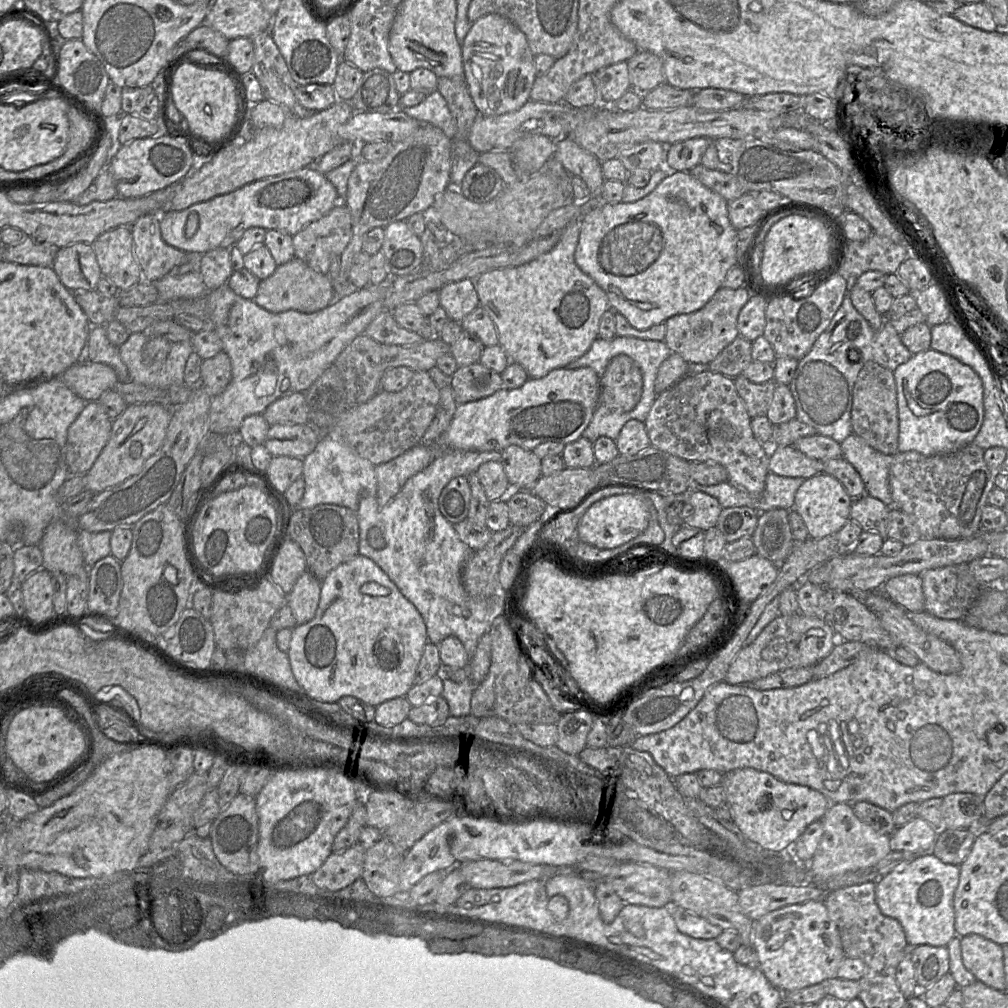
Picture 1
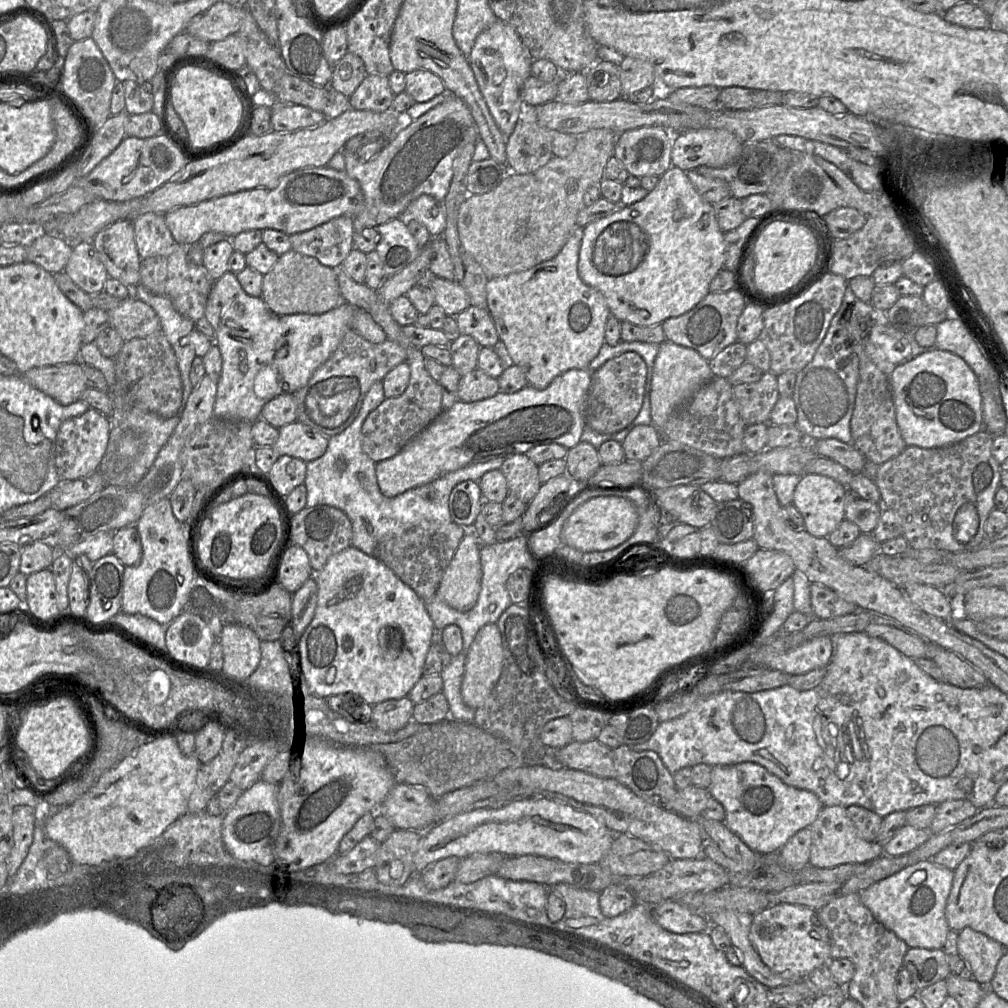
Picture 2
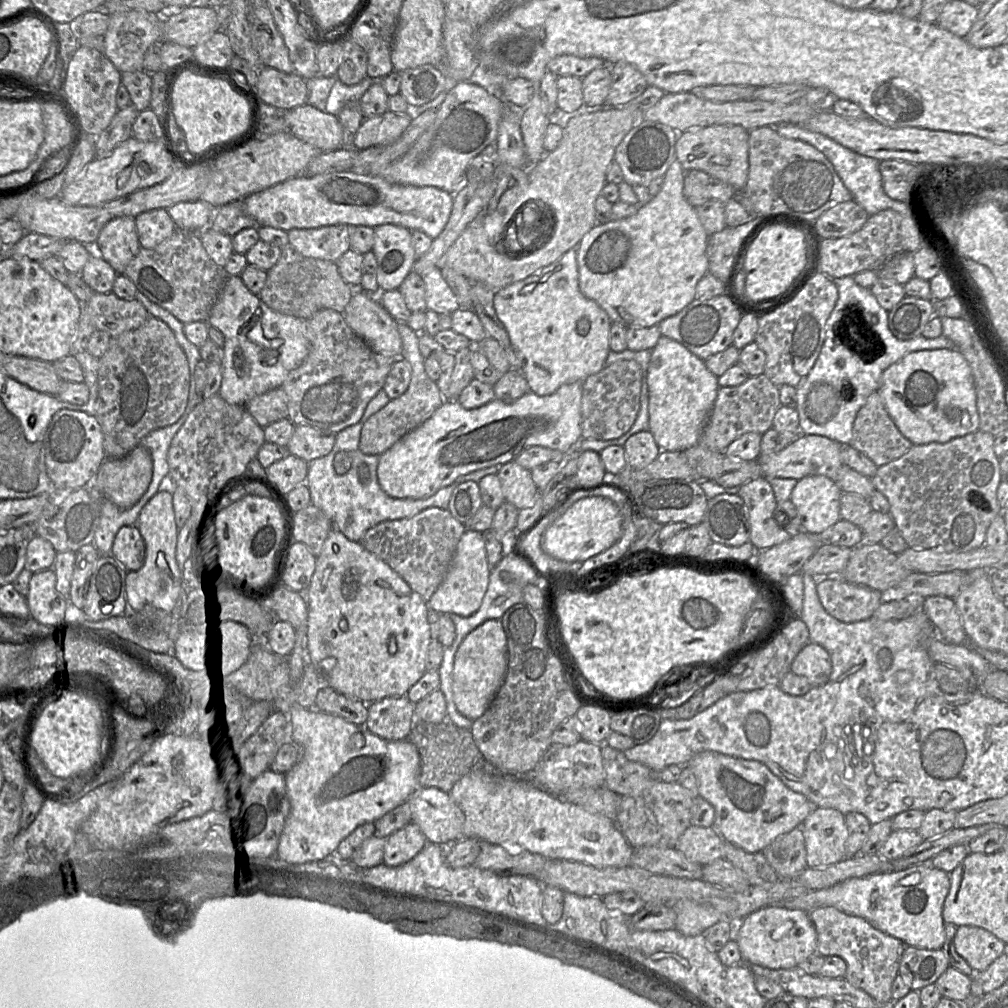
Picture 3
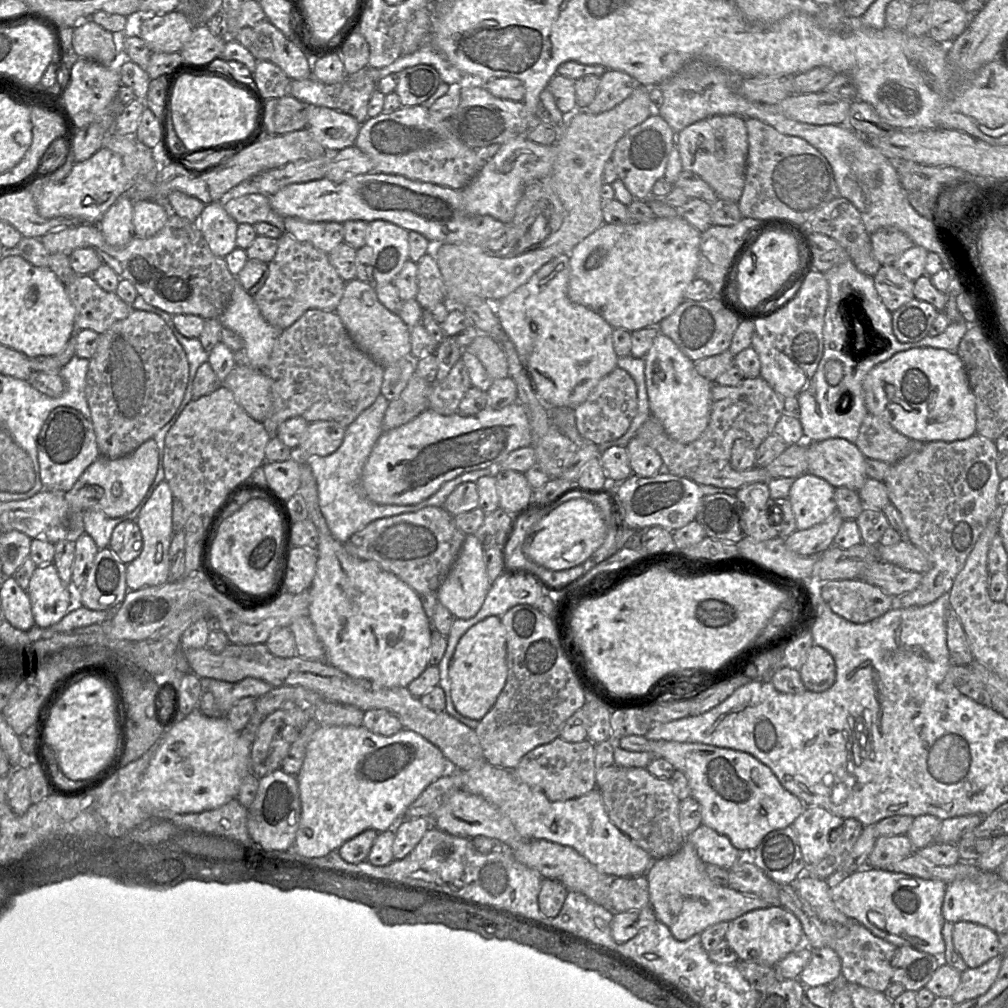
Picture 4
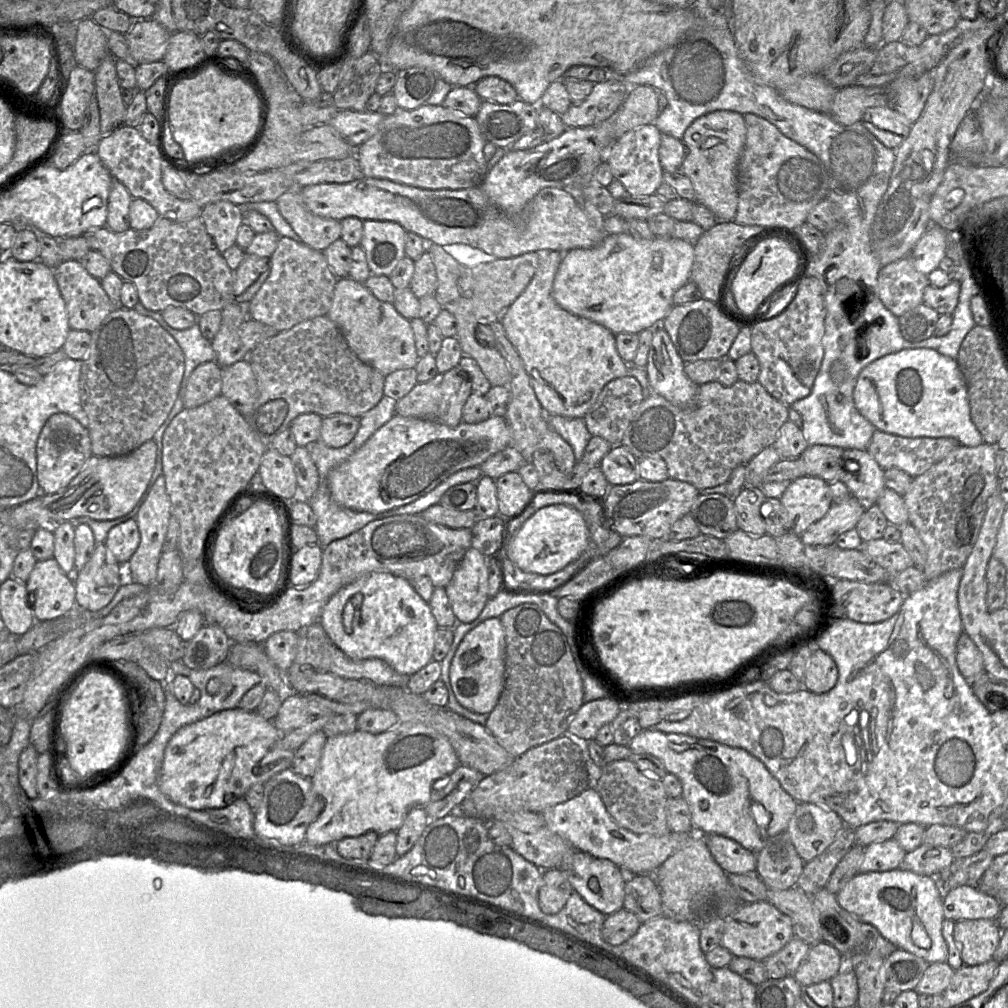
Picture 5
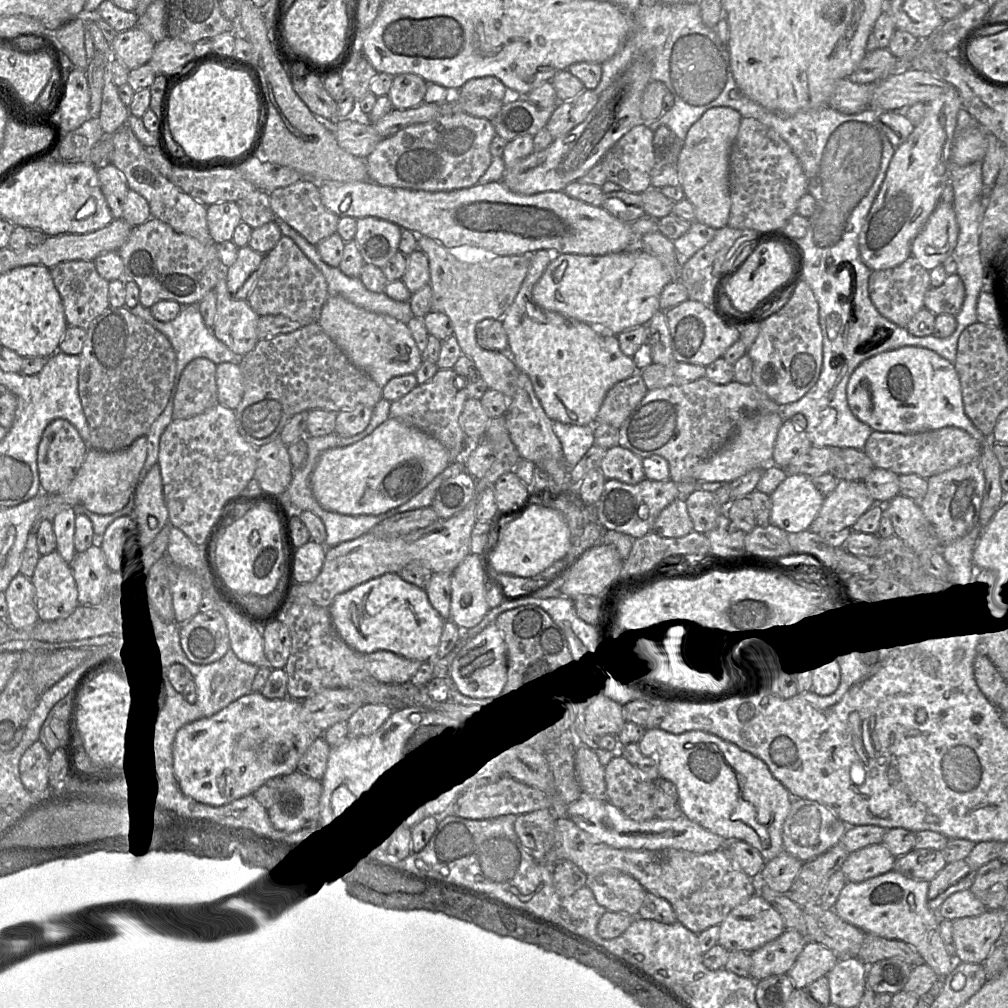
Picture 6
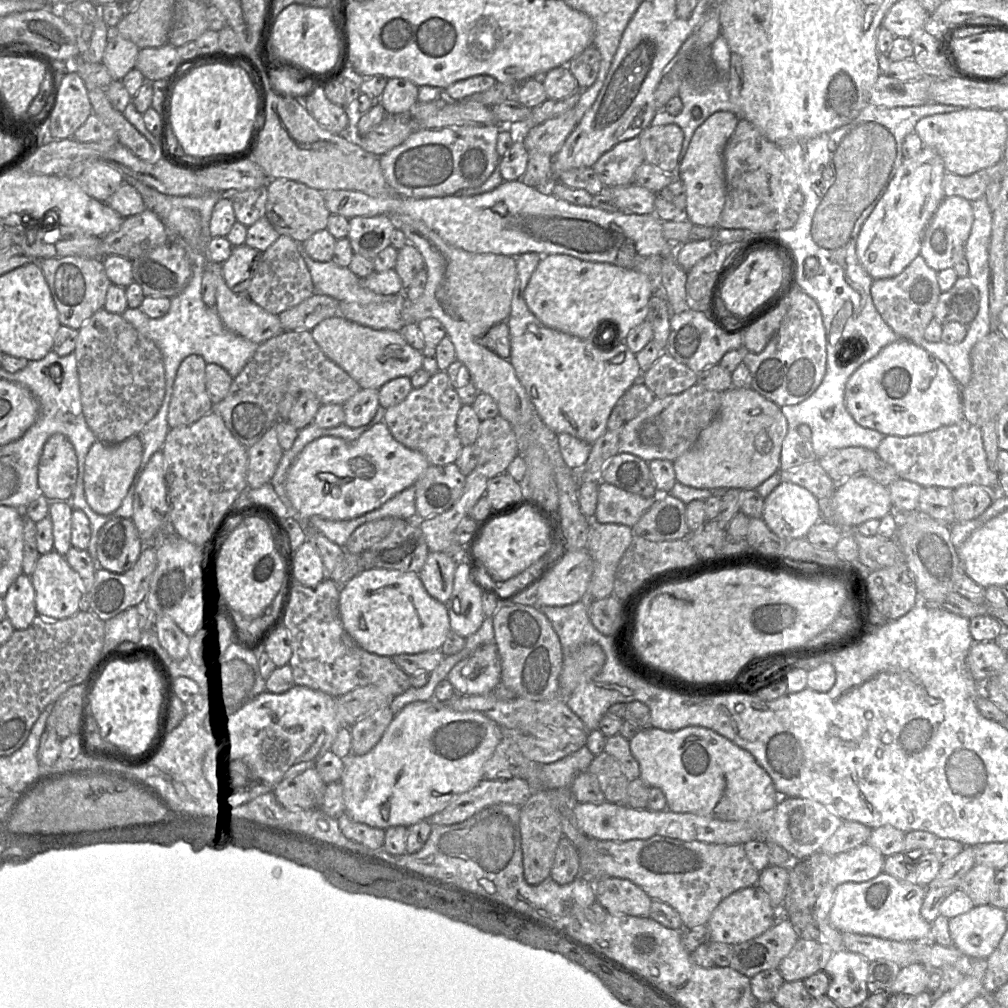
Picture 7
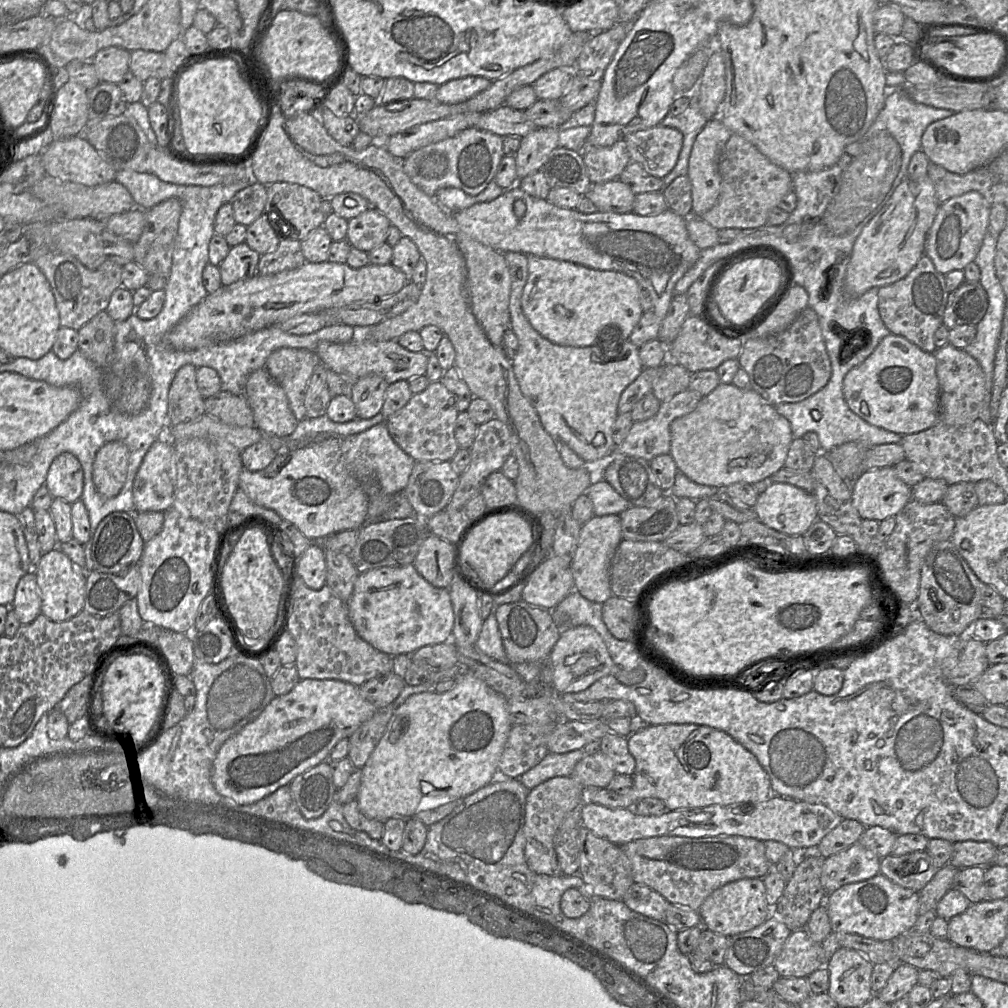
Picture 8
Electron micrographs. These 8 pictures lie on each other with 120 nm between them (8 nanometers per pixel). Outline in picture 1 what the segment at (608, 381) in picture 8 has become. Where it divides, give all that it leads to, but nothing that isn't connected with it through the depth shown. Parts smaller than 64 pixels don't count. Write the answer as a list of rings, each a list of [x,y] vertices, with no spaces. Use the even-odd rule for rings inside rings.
[[[573,221],[565,227],[558,243],[549,252],[517,267],[487,271],[474,280],[479,306],[493,321],[498,344],[510,361],[520,364],[530,378],[544,377],[551,370],[564,368],[586,353],[598,337],[602,315],[610,309],[604,290],[575,263],[579,231],[579,221]]]

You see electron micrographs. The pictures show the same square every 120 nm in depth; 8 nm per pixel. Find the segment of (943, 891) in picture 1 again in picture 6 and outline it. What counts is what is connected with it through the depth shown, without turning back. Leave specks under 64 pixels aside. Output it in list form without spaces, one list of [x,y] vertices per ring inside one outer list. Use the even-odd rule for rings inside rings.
[[[892,870],[861,883],[846,882],[833,907],[834,912],[845,922],[865,933],[890,940],[900,940],[914,947],[940,979],[945,978],[955,967],[941,938],[937,912],[928,907],[929,882],[905,877]]]

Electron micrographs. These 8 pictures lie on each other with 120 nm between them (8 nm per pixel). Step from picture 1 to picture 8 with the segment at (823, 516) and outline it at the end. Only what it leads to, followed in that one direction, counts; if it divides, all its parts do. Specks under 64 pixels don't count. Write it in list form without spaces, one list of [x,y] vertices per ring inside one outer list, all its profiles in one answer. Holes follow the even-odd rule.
[[[772,483],[753,507],[764,525],[787,535],[800,535],[818,519],[813,493],[787,483]]]

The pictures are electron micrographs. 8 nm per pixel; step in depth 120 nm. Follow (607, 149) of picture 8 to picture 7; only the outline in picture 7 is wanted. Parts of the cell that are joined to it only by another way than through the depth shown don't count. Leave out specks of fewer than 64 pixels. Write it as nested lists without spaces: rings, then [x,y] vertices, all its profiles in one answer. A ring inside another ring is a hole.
[[[639,137],[622,141],[605,152],[592,166],[604,187],[634,182],[636,169],[644,163]]]

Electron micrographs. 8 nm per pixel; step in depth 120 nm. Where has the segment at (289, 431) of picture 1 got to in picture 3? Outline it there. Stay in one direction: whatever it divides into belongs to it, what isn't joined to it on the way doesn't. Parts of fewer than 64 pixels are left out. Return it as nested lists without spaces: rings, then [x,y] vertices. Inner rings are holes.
[[[295,425],[286,449],[289,454],[309,463],[329,454],[335,439],[335,433],[311,426]]]

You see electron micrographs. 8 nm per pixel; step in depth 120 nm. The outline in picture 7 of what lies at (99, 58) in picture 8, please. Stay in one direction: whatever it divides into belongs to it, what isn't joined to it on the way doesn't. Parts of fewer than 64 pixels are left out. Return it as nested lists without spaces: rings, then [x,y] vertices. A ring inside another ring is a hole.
[[[111,30],[111,36],[107,42],[102,63],[108,69],[113,80],[122,80],[131,69],[135,68],[135,62],[139,51],[140,48],[136,44],[118,34],[113,34]]]

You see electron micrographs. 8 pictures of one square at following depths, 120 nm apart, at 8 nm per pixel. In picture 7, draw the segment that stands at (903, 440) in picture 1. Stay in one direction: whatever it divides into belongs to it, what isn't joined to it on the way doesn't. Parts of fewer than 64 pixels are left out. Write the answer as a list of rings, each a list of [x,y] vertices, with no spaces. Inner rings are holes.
[[[907,339],[887,345],[851,375],[846,384],[845,404],[859,425],[884,435],[923,434],[964,419],[961,387],[948,367]]]

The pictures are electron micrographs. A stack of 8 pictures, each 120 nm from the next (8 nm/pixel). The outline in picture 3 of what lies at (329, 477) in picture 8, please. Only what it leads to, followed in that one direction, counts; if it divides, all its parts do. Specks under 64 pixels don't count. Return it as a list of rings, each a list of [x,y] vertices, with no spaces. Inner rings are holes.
[[[577,381],[570,384],[561,385],[553,394],[548,396],[538,396],[530,391],[512,403],[504,403],[494,399],[489,403],[475,409],[465,409],[457,401],[444,401],[444,403],[420,426],[407,433],[388,450],[379,456],[377,465],[377,479],[382,490],[390,497],[395,499],[424,499],[432,496],[438,490],[452,484],[458,477],[469,474],[476,470],[489,468],[494,465],[504,465],[513,461],[523,450],[532,446],[546,447],[559,451],[563,454],[576,455],[579,449],[577,445],[582,439],[581,434],[581,400],[583,382]]]

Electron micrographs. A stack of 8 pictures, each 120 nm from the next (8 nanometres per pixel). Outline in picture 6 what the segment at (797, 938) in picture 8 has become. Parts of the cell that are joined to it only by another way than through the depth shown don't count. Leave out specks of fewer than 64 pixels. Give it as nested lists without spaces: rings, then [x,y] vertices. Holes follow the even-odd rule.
[[[807,940],[795,963],[786,974],[796,989],[803,989],[820,977],[826,976],[839,959],[836,953],[824,945]]]

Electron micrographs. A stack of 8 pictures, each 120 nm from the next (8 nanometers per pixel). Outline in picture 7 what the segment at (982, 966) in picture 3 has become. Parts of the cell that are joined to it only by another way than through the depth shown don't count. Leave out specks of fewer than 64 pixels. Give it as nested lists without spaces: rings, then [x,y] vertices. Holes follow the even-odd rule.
[[[990,904],[975,906],[969,912],[949,920],[949,931],[953,945],[963,953],[981,959],[987,959],[997,948],[1006,928],[1005,910]]]

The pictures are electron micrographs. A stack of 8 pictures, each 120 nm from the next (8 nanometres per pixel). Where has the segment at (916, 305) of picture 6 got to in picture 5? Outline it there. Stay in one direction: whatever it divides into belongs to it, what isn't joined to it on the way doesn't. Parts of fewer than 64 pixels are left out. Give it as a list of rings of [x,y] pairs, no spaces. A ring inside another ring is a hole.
[[[907,256],[882,266],[877,281],[881,302],[896,317],[921,304],[924,290],[930,284]]]

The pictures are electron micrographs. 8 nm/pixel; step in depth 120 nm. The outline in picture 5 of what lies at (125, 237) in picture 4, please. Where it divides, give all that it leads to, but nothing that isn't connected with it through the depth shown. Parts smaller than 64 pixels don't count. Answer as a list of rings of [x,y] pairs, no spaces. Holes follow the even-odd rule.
[[[113,179],[108,198],[108,216],[106,227],[121,233],[130,229],[129,209],[132,196],[127,188],[118,180]]]

